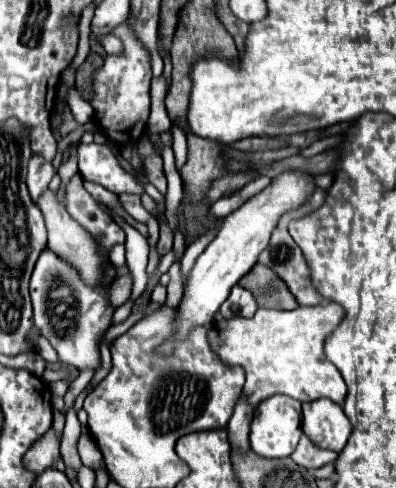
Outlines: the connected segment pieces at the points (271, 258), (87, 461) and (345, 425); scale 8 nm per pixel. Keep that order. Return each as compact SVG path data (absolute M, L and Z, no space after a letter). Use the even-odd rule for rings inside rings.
M315 188L315 190L313 190L313 194L311 194L311 198L309 198L303 206L299 206L297 210L285 212L285 214L279 218L279 222L277 222L277 226L275 226L275 230L273 230L273 236L271 236L271 242L269 242L267 250L263 250L263 252L259 254L259 264L263 264L263 266L271 268L273 272L277 272L277 276L287 284L287 288L291 290L291 294L295 296L295 300L297 300L301 306L325 304L325 298L323 298L323 296L319 296L317 292L313 292L307 262L305 262L305 258L303 258L303 252L297 248L297 244L295 244L295 242L293 242L293 238L289 236L289 232L287 232L287 224L289 224L289 220L293 220L293 218L301 218L301 216L305 216L305 214L313 212L315 208L319 208L319 206L323 204L323 200L325 200L325 190Z
M87 434L79 436L77 450L79 450L79 456L81 456L85 466L96 470L104 465L103 456L97 446L95 446L95 442L91 440L91 436L87 436Z
M321 398L303 404L303 432L317 448L341 452L351 436L351 422L339 404Z

